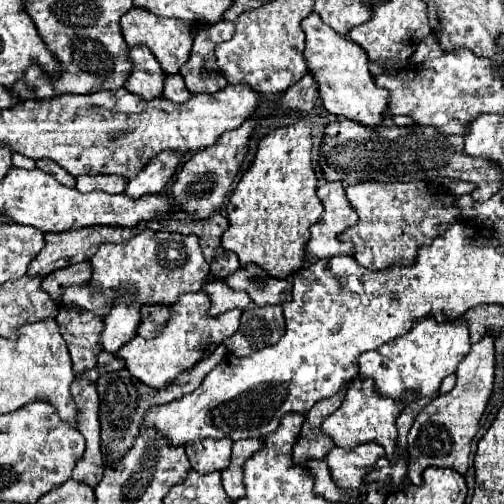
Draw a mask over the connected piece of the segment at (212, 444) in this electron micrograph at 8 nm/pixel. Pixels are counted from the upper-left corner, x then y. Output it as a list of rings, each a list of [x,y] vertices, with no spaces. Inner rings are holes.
[[[198,439],[186,445],[186,455],[198,473],[212,473],[228,467],[230,449],[232,439]]]

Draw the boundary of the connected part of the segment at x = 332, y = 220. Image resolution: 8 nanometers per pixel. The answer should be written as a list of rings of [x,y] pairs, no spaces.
[[[324,183],[316,191],[318,199],[324,205],[324,213],[316,225],[310,227],[310,241],[306,243],[306,253],[314,259],[330,259],[336,255],[354,255],[352,243],[344,243],[338,239],[342,231],[352,227],[358,221],[356,211],[350,207],[344,185]]]

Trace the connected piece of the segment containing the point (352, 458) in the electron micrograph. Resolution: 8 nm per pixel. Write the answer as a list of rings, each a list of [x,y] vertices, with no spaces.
[[[362,443],[354,449],[334,447],[326,455],[326,463],[334,483],[340,489],[358,489],[362,485],[362,477],[374,467],[374,463],[384,457],[384,449],[376,443]]]

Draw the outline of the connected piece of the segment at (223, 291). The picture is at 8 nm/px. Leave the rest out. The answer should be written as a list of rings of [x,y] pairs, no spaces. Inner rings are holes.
[[[216,279],[216,281],[206,281],[204,287],[202,287],[210,301],[212,301],[212,307],[210,307],[210,313],[212,315],[220,315],[228,309],[248,309],[250,305],[250,297],[246,291],[234,291],[230,289],[222,279]]]

